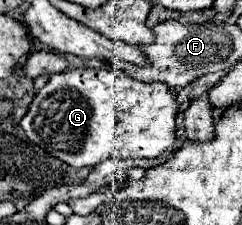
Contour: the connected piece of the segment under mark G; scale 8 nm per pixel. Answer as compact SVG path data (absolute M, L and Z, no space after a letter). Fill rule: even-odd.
M70 69L50 77L30 103L30 109L20 125L26 137L52 157L72 167L96 167L112 157L130 159L166 155L176 141L178 103L164 83L136 81L122 69Z

